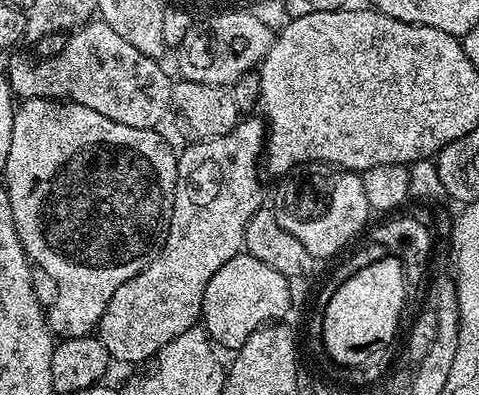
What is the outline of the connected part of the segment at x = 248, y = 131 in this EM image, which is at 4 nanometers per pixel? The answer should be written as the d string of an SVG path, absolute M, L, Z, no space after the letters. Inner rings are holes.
M238 120L227 135L194 140L177 159L169 234L155 259L111 295L96 336L117 361L156 358L167 343L201 321L203 291L211 275L245 247L247 223L262 208L261 173L267 144L264 120Z

